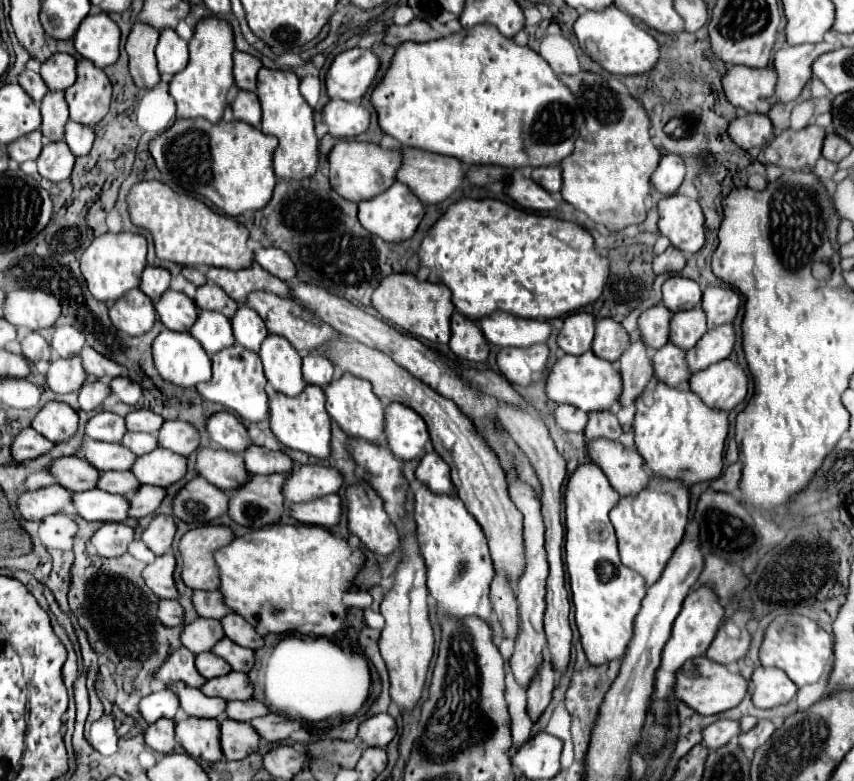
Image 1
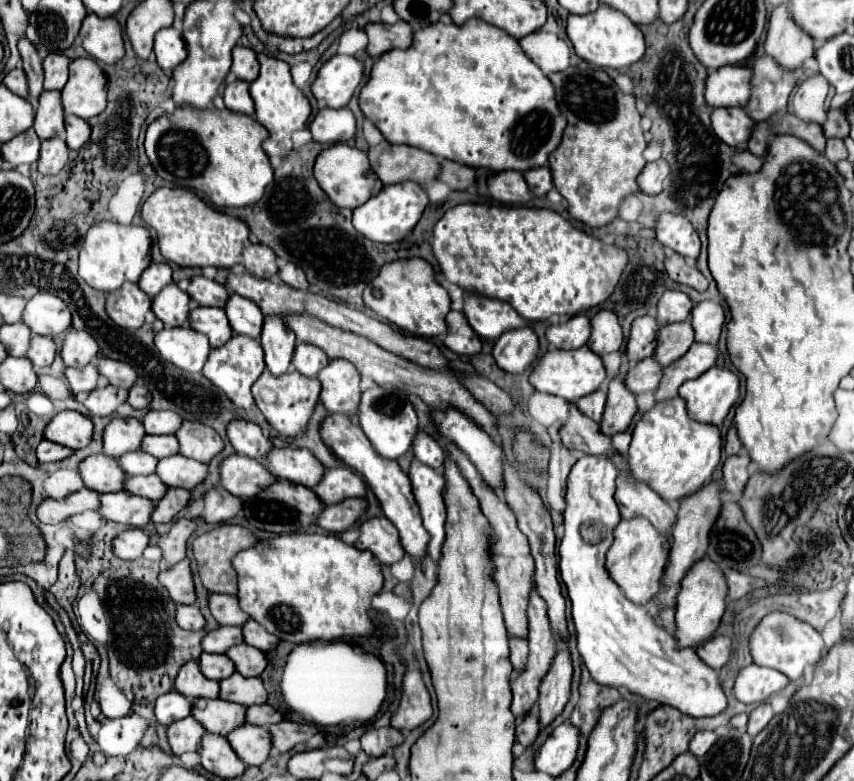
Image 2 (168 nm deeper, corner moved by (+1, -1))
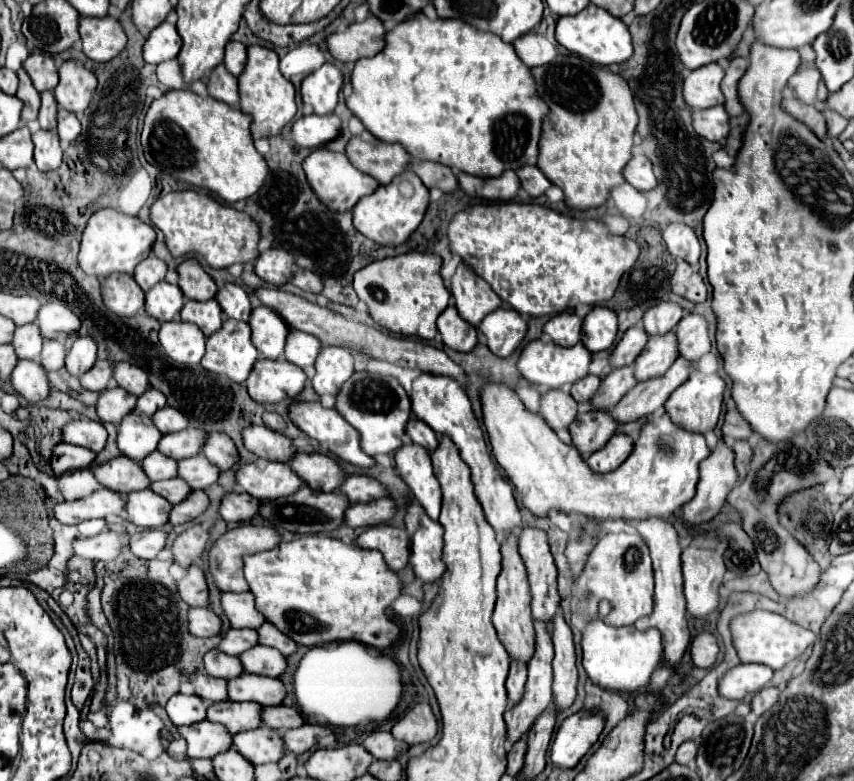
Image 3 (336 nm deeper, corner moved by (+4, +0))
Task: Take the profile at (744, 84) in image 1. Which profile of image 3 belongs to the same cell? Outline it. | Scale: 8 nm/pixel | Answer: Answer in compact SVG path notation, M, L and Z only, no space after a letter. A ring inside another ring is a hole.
M708 63L690 71L684 79L682 95L684 101L692 109L706 109L724 103L724 95L720 91L720 81L724 77L724 67L720 63Z

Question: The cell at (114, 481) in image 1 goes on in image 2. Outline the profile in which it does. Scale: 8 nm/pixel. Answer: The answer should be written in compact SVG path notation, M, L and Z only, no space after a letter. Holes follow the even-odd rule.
M151 474L151 476L125 476L123 490L133 492L143 498L149 498L149 500L159 500L159 496L163 496L167 486L163 486L163 482L155 474Z

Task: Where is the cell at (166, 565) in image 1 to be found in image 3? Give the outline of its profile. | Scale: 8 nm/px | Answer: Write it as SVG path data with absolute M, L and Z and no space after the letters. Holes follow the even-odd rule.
M192 565L188 569L188 575L182 581L178 581L178 591L180 591L180 597L190 607L208 607L210 605L206 575L198 565Z

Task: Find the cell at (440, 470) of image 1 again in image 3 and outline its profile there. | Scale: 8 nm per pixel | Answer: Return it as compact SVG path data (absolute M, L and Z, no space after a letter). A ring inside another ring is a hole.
M410 417L408 423L406 423L406 435L416 443L416 445L422 445L426 447L428 451L434 451L436 445L438 445L438 437L436 433L420 419L416 417Z

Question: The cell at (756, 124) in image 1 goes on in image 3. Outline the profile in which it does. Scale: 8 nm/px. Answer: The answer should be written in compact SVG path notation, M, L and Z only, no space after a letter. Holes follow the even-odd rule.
M722 105L692 111L692 125L696 135L714 143L724 143L728 135L728 113Z

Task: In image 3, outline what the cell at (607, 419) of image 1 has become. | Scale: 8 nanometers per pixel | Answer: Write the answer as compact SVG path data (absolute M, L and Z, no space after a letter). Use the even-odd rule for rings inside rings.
M588 373L586 377L582 377L582 379L578 379L576 383L572 383L570 393L572 393L572 397L574 397L578 403L588 403L588 399L596 393L598 387L600 387L600 377Z

